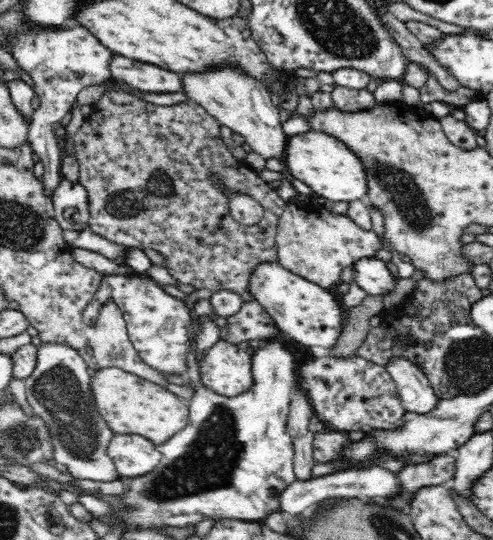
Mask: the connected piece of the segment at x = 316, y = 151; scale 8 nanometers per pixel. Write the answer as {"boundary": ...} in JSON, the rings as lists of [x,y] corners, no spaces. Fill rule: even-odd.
{"boundary":[[[308,130],[289,137],[286,142],[284,164],[291,174],[310,187],[314,194],[330,201],[363,200],[367,192],[366,174],[360,160],[342,141],[331,135]]]}

